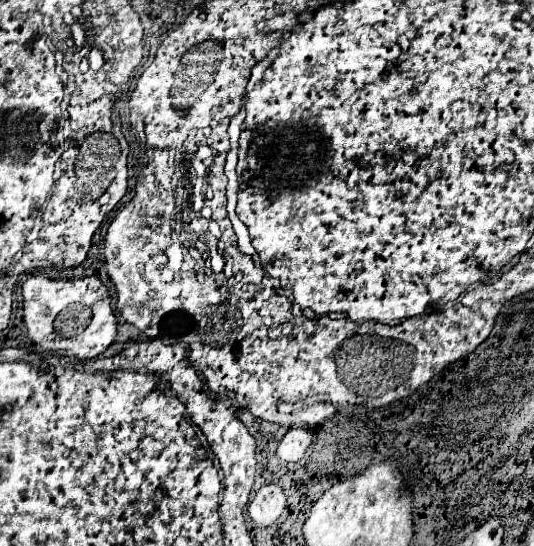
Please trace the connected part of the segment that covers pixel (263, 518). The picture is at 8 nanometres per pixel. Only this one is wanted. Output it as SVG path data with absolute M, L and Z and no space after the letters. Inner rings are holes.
M266 484L256 492L254 500L248 506L248 514L258 526L272 526L280 518L284 506L286 496L282 488L278 484Z

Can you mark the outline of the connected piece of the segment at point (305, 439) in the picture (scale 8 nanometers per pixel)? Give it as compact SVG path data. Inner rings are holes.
M288 430L276 448L276 456L282 462L298 462L312 442L310 430Z

